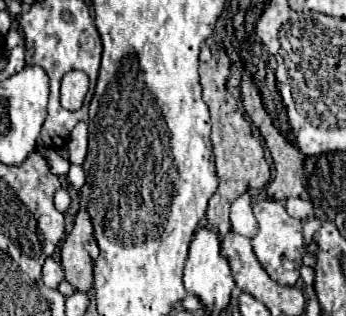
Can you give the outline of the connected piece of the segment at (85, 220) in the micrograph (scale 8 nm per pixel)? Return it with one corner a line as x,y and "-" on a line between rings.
81,203
81,209
75,217
75,227
67,235
63,247
61,247
61,265
65,269
65,279
77,289
77,291
89,291
93,287
93,263
85,249
89,241
93,241
93,223
87,213
85,203

